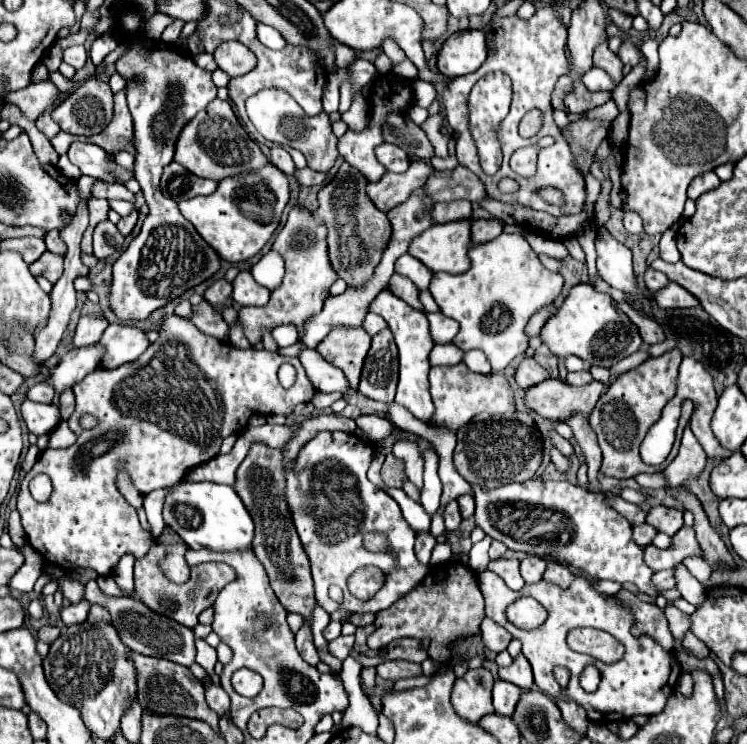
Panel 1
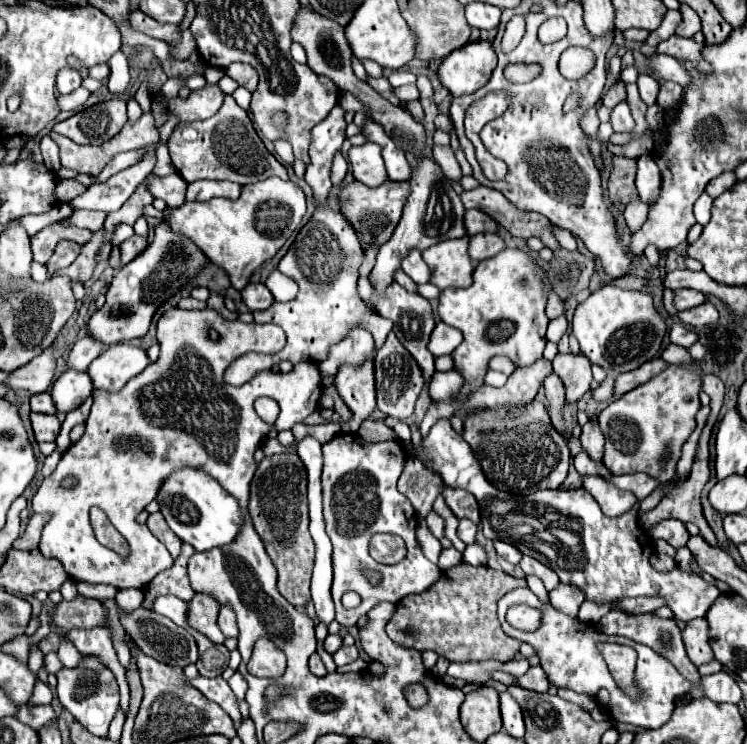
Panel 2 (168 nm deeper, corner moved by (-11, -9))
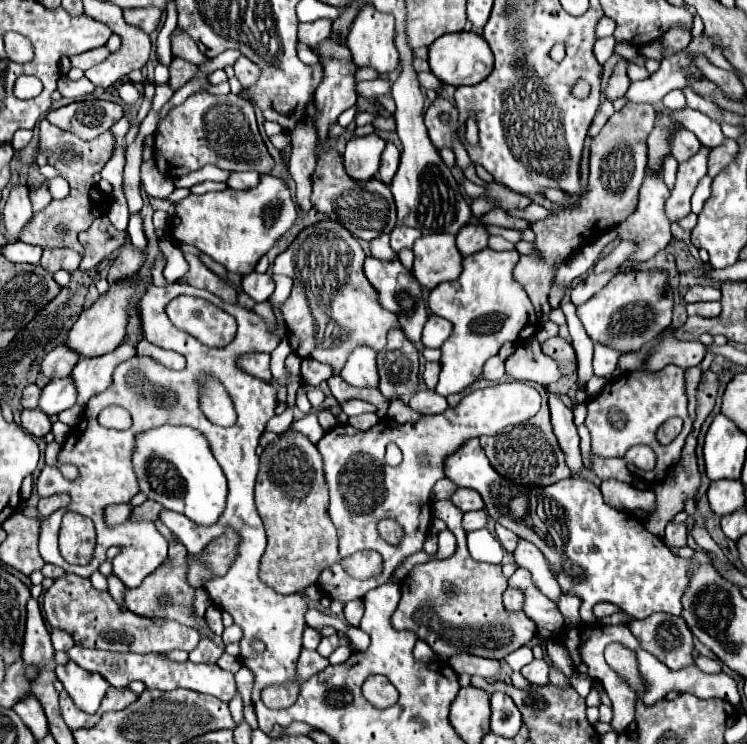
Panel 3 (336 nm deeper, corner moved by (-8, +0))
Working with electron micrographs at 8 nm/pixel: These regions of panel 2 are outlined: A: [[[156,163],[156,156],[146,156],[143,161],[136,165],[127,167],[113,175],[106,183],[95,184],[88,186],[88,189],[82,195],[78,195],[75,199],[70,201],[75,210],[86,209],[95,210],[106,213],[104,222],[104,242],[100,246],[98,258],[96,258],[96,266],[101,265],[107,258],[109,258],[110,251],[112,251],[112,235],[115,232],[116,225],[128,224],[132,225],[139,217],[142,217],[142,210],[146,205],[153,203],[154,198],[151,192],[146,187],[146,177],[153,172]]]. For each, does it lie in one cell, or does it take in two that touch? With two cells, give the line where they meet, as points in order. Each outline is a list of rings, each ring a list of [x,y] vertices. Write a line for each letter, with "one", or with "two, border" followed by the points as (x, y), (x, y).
A: two, border (144, 180), (117, 210), (106, 214)

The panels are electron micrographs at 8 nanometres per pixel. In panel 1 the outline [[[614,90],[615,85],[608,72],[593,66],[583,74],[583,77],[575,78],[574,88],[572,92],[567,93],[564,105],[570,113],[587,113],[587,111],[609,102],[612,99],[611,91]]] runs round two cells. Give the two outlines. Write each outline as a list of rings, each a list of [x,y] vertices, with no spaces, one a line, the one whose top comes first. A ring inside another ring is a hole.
[[[593,66],[592,69],[583,74],[581,82],[589,91],[614,91],[615,85],[608,72],[600,67]]]
[[[576,77],[572,92],[567,93],[564,99],[566,109],[571,113],[590,111],[612,99],[611,91],[589,91],[581,79]]]

